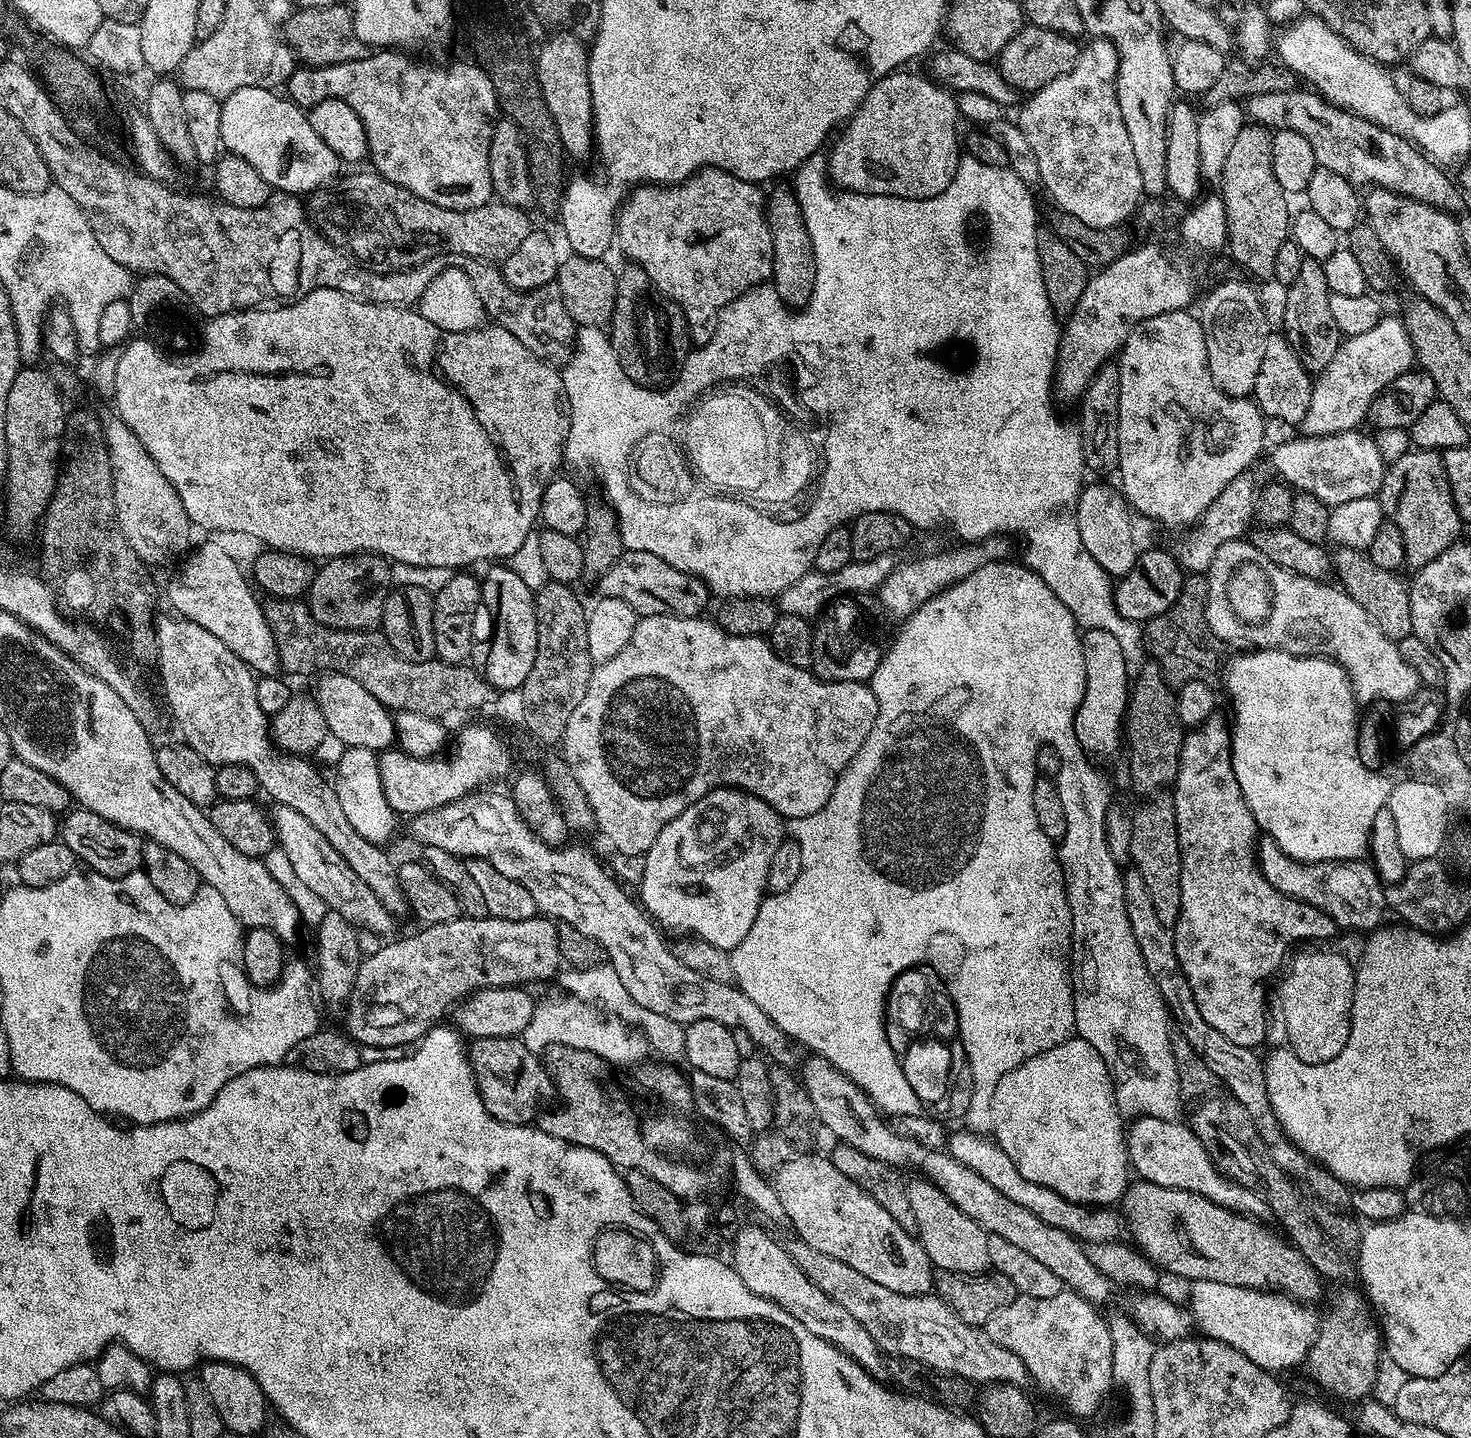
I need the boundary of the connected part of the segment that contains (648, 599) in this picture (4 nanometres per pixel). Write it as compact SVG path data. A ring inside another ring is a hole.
M646 550L623 551L621 556L611 570L602 575L598 585L600 596L609 596L610 598L622 598L633 610L637 617L653 616L654 614L670 614L671 616L700 616L703 608L708 604L710 589L699 576L692 576L689 572L678 570L670 566L658 554L647 553Z

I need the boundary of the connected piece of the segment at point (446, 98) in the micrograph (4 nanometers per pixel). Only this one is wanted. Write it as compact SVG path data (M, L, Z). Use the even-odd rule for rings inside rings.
M380 50L375 54L370 54L361 60L354 62L342 62L341 64L331 64L325 68L315 66L300 66L292 73L291 78L286 85L287 95L291 101L299 106L317 104L320 100L341 100L346 102L358 114L358 118L364 126L364 132L368 136L368 147L370 151L370 161L374 167L380 171L379 175L383 179L394 182L409 190L419 193L419 197L428 197L438 206L446 206L454 210L470 210L483 204L489 203L493 199L492 191L492 171L490 170L490 154L492 145L488 142L488 134L491 132L491 126L498 122L498 101L496 91L492 85L490 77L486 78L477 72L475 68L452 67L452 68L427 68L427 59L420 58L415 60L412 56L407 56L404 50Z

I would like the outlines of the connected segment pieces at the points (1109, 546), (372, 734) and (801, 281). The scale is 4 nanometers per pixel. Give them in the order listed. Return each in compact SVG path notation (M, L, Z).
M1106 484L1085 485L1074 507L1074 519L1084 549L1113 578L1125 576L1136 565L1139 547L1136 548L1130 506L1123 495Z
M326 672L317 680L320 681L316 684L314 697L332 740L341 740L344 748L365 747L377 754L397 743L393 713L378 702L378 698L374 698L374 694L370 694L362 682L354 682L354 678L341 672Z
M791 187L776 188L766 196L766 223L772 235L772 270L776 293L795 310L803 305L810 295L809 281L812 278L812 256L808 256L808 240L804 240L804 228L800 228L803 210L798 204L798 198Z

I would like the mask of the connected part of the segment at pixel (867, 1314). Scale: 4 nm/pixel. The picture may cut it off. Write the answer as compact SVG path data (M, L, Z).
M792 1238L786 1244L788 1253L796 1266L803 1270L804 1274L819 1286L820 1290L826 1292L828 1296L842 1304L844 1308L866 1328L868 1334L872 1336L878 1349L885 1355L892 1354L900 1358L905 1356L907 1360L924 1365L931 1371L953 1376L960 1376L965 1380L979 1384L986 1384L997 1381L1011 1381L1017 1379L1018 1374L1023 1375L1024 1364L1016 1354L1006 1350L1005 1347L998 1346L992 1338L988 1336L987 1329L981 1326L974 1326L964 1322L962 1316L947 1305L943 1299L937 1295L930 1294L904 1294L890 1291L885 1286L873 1282L872 1279L858 1272L852 1266L816 1250L804 1240Z

